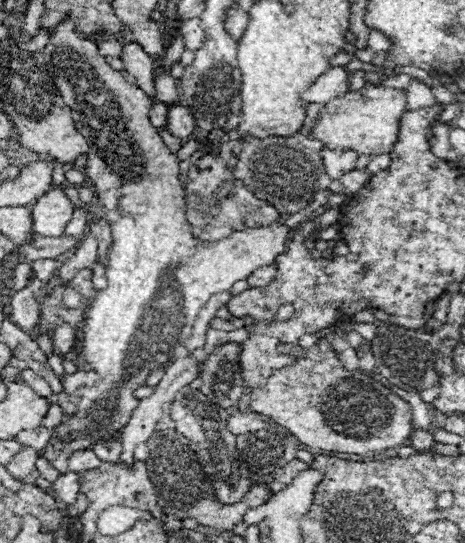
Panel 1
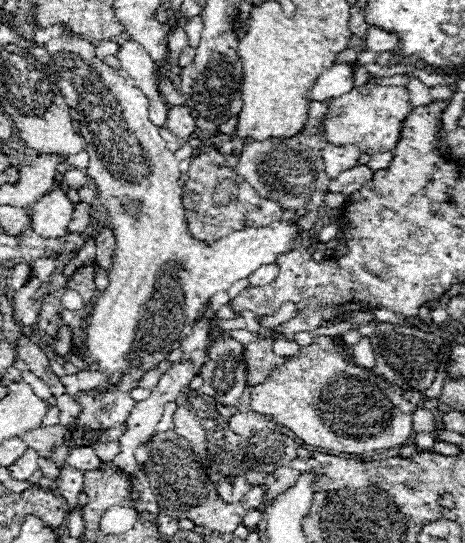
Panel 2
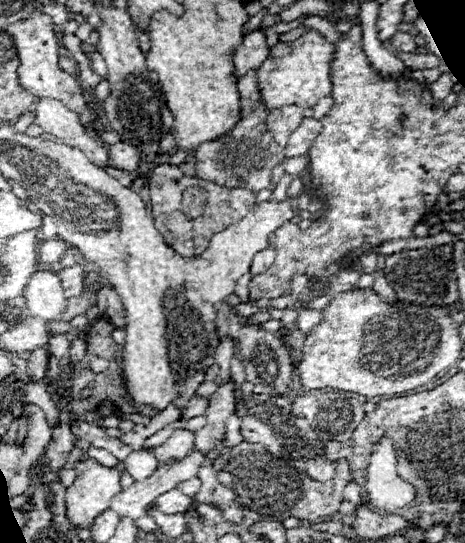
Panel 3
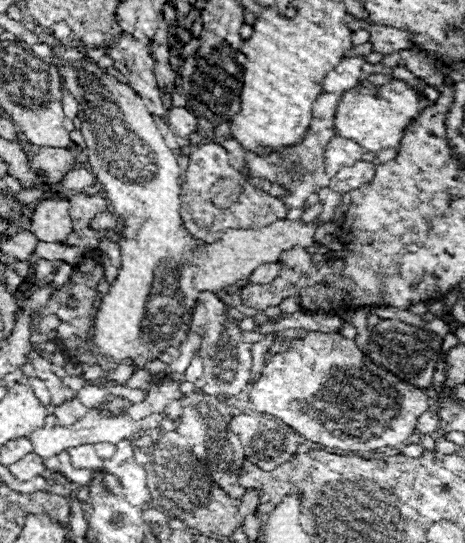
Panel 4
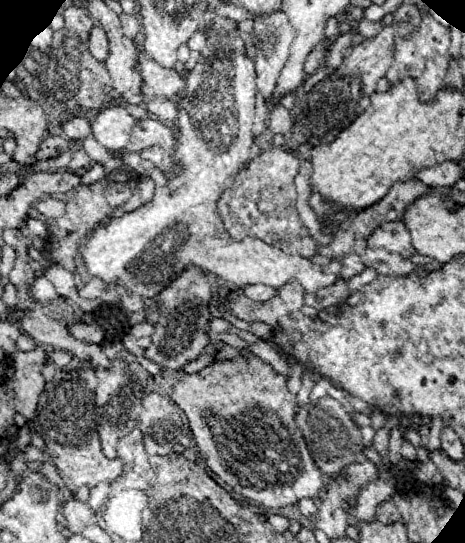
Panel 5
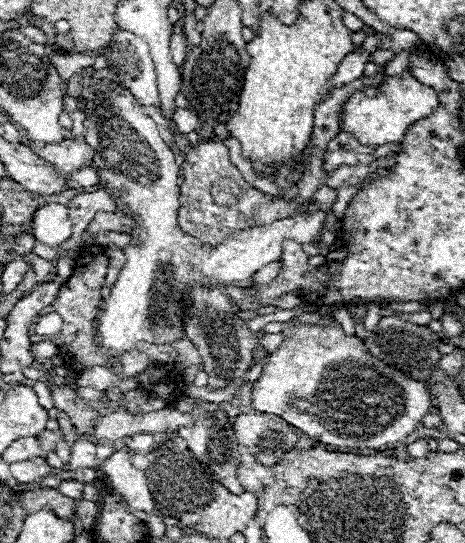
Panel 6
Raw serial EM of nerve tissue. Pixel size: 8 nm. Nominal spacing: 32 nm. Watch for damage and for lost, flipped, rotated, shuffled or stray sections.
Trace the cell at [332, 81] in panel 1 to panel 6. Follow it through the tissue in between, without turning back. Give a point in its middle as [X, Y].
[353, 67]

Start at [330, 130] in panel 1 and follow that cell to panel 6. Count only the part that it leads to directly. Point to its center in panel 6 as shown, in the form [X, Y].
[383, 114]

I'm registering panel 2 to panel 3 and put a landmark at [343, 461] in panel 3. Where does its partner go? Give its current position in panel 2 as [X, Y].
[256, 490]

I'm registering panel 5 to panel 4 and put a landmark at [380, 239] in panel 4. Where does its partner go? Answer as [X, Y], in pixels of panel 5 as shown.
[372, 330]

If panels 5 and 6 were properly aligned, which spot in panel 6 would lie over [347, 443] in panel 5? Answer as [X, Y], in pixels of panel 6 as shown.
[425, 345]

